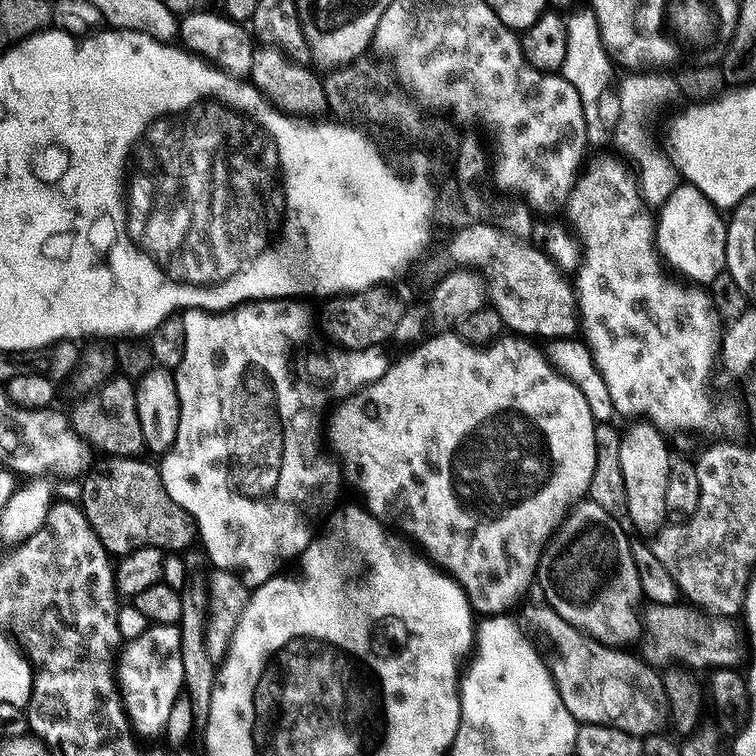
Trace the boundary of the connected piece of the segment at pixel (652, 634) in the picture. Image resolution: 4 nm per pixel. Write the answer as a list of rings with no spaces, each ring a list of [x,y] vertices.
[[[677,602],[672,605],[649,603],[642,612],[642,636],[644,643],[646,642],[644,652],[642,651],[642,658],[645,663],[657,670],[663,670],[677,664],[690,670],[701,670],[700,668],[708,668],[707,670],[739,669],[746,660],[746,636],[741,625],[735,619],[709,614],[684,602]]]

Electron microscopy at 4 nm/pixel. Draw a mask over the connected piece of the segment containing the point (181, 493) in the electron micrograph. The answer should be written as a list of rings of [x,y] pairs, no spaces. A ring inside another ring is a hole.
[[[300,298],[248,300],[226,312],[208,312],[204,308],[189,308],[182,316],[185,324],[185,348],[181,364],[174,370],[180,407],[178,434],[174,438],[174,446],[169,452],[164,453],[158,464],[162,486],[166,486],[166,494],[170,494],[170,498],[174,498],[174,502],[178,502],[182,510],[186,510],[186,514],[196,525],[199,543],[211,567],[232,572],[249,590],[266,582],[271,576],[277,575],[281,569],[299,558],[306,550],[306,546],[317,535],[322,521],[337,507],[336,499],[340,496],[340,484],[342,488],[342,473],[339,463],[322,447],[322,421],[325,419],[326,409],[333,402],[353,396],[355,392],[361,392],[363,388],[370,386],[370,382],[378,382],[378,378],[386,374],[390,363],[390,356],[387,356],[384,353],[385,349],[380,346],[319,348],[316,345],[316,320],[312,317],[311,310],[304,304],[307,303]]]

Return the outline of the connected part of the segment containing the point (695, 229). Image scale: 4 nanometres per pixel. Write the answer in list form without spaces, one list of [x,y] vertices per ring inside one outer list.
[[[681,182],[674,194],[670,194],[670,198],[659,205],[655,222],[656,251],[660,253],[661,261],[669,265],[672,263],[685,281],[708,286],[714,278],[718,278],[720,272],[725,271],[728,225],[721,209],[713,206],[702,190]]]

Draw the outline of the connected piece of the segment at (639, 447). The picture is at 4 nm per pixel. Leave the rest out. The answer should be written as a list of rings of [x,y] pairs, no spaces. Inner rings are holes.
[[[637,419],[629,424],[632,425],[628,429],[623,429],[618,450],[618,460],[622,462],[622,482],[626,482],[626,520],[642,532],[655,534],[668,520],[666,482],[670,479],[674,460],[668,457],[665,433],[659,432],[647,420]]]

